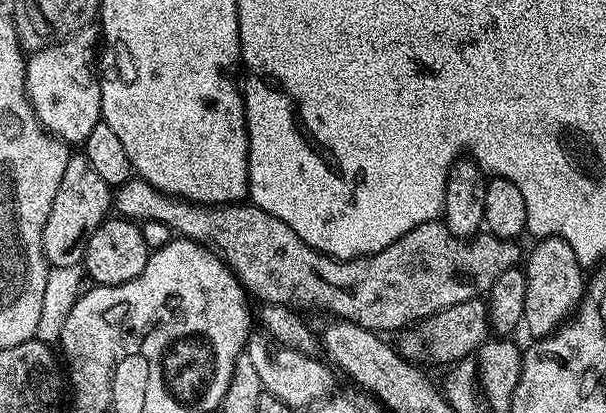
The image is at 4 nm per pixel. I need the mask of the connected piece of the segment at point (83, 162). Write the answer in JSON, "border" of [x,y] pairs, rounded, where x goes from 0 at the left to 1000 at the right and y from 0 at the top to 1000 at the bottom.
{"border":[[[117,370],[112,407],[106,407],[106,426],[99,436],[99,455],[92,455],[92,484],[86,484],[86,513],[79,513],[79,542],[73,542],[73,620],[84,646],[130,642],[137,632],[142,586],[158,562],[158,552],[175,535],[185,508],[185,455],[145,397],[140,370]]]}

